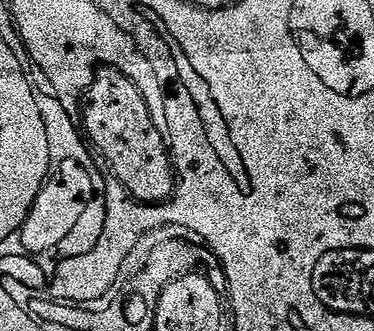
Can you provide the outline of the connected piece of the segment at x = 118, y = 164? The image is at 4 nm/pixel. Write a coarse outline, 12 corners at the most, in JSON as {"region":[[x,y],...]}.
{"region":[[88,88],[79,120],[129,195],[177,186],[169,147],[138,88]]}

